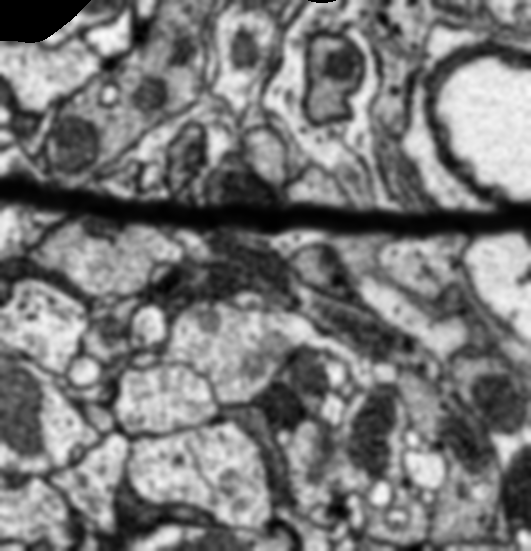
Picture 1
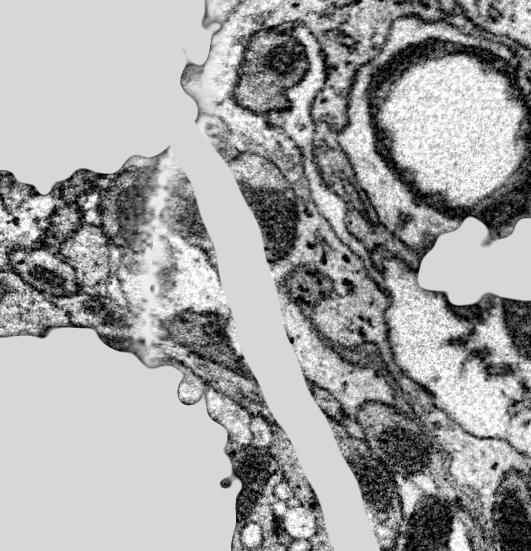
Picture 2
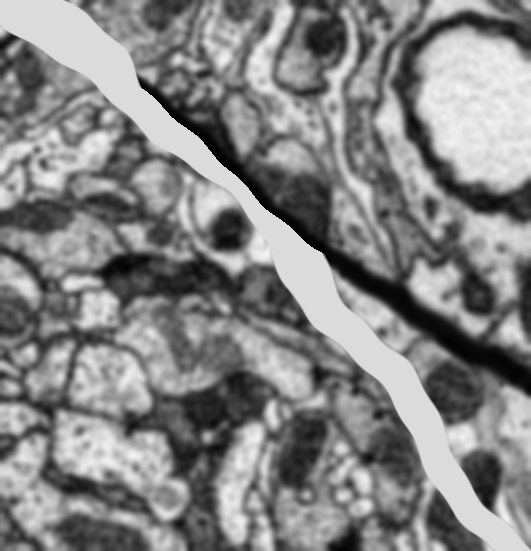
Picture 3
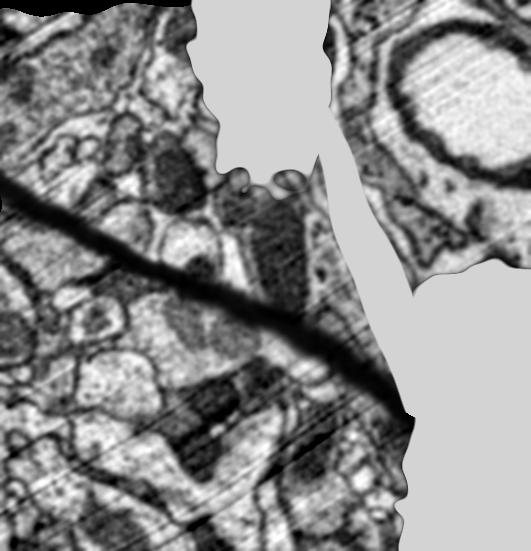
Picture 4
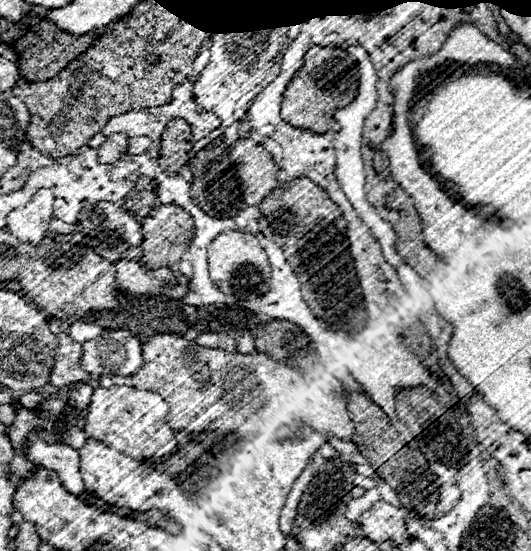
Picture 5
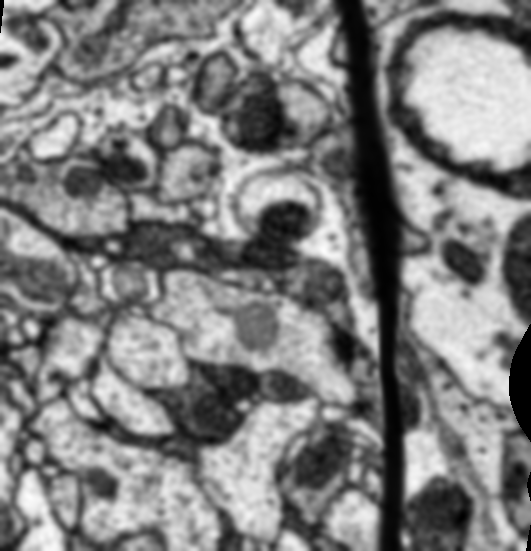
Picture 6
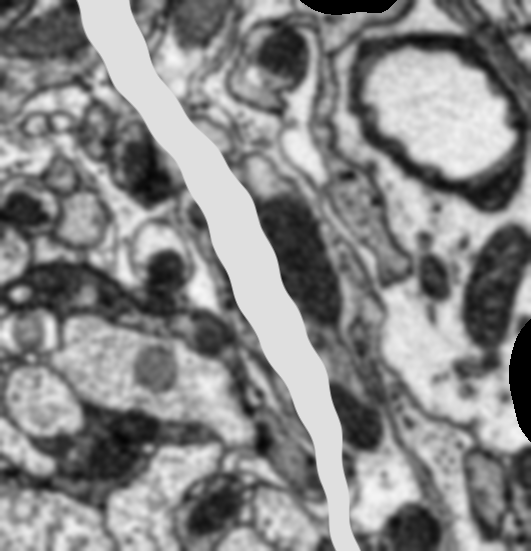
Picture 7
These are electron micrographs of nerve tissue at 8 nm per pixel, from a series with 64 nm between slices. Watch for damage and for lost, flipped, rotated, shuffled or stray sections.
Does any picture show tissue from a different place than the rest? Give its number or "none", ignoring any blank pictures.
none

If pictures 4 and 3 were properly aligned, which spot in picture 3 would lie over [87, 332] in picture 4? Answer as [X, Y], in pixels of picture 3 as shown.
[90, 319]

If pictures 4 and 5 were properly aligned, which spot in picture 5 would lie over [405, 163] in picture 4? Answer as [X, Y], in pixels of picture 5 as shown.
[418, 201]

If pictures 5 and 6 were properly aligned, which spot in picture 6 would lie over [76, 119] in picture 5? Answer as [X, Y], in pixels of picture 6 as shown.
[113, 47]

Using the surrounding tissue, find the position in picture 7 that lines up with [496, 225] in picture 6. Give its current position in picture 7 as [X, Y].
[474, 245]

